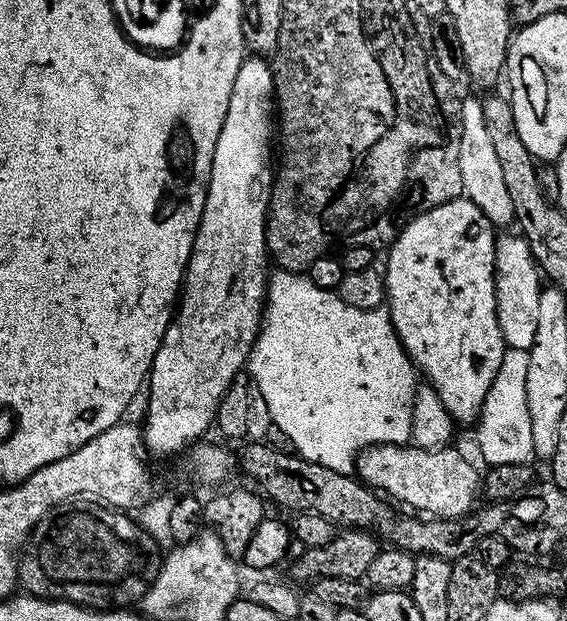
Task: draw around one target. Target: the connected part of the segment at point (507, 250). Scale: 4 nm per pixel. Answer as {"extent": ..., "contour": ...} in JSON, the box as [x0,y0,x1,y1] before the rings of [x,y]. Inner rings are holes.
{"extent":[494,234,543,350],"contour":[[[503,234],[503,236],[494,241],[495,246],[495,309],[497,310],[497,318],[499,319],[499,325],[503,331],[503,342],[507,348],[516,348],[517,350],[527,350],[533,346],[533,338],[537,338],[537,309],[541,303],[541,294],[543,293],[543,288],[541,283],[539,284],[539,276],[541,277],[541,268],[537,263],[532,245],[528,243],[522,235],[516,234],[516,236],[507,236],[511,234]]]}

